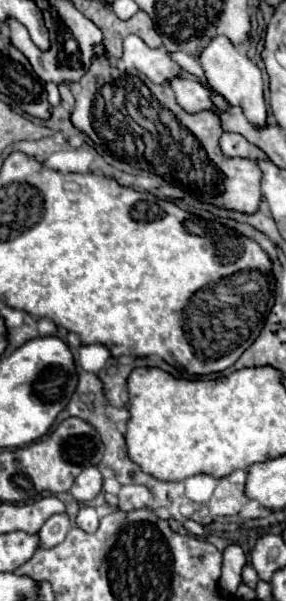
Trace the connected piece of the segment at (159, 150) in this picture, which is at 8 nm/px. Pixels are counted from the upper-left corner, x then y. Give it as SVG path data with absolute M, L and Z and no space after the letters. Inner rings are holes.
M98 61L92 63L92 69L78 83L68 85L76 99L72 123L96 145L104 147L106 151L110 151L110 155L132 165L138 171L142 169L158 173L166 181L198 197L198 201L202 203L212 203L216 207L248 215L260 209L262 171L256 161L232 159L220 151L218 139L224 129L220 127L220 117L214 111L186 113L176 103L170 85L154 87L154 83L148 81L144 75L124 73L124 77L118 77L114 83L102 87L94 83L94 77L98 77ZM92 95L96 95L94 107ZM188 133L192 139L188 139ZM170 135L174 135L176 139L172 139Z

